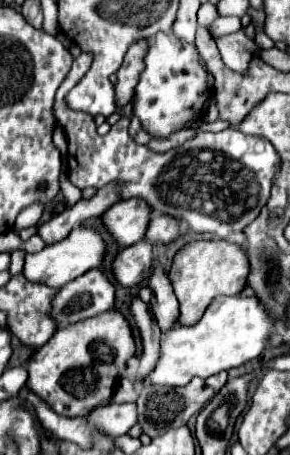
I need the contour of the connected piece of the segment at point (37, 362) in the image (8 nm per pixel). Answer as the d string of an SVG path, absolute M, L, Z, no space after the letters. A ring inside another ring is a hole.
M117 309L103 311L93 319L81 319L61 327L29 361L27 387L55 413L85 417L99 405L109 405L127 361L135 355L135 339L129 321Z

